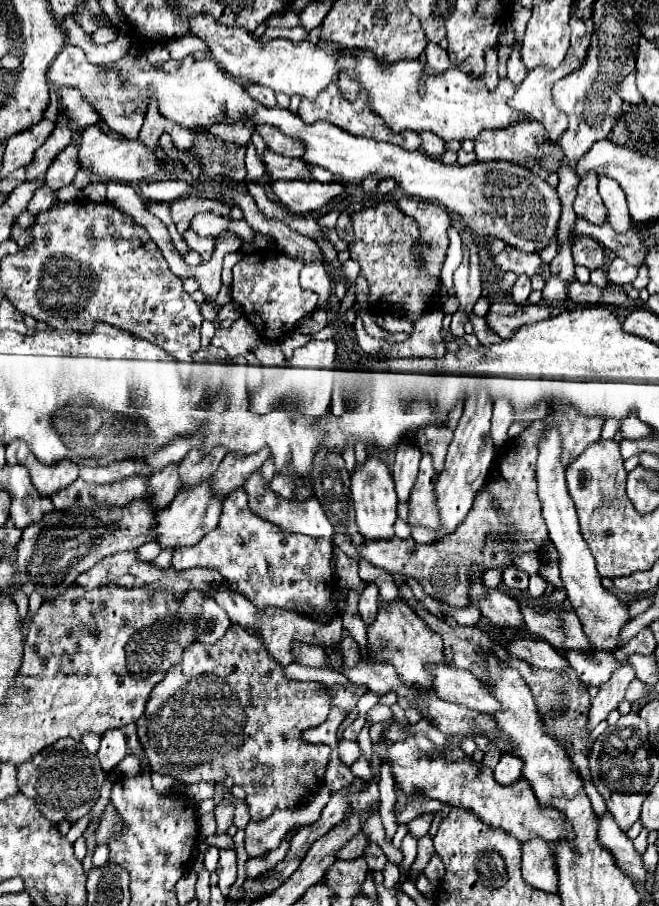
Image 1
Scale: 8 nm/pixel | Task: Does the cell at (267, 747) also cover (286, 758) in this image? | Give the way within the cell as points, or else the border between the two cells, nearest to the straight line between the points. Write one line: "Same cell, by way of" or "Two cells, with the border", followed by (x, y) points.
Same cell, by way of (273, 754)

